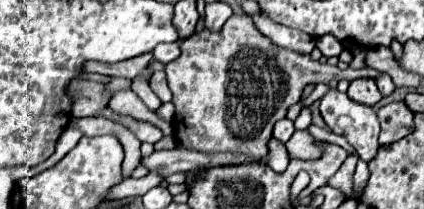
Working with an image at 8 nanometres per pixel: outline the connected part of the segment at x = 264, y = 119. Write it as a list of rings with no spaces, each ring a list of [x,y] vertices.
[[[231,16],[229,22],[225,22],[223,30],[213,34],[213,32],[197,32],[193,36],[189,36],[187,40],[181,42],[181,56],[169,64],[165,64],[165,74],[167,74],[167,82],[169,82],[169,88],[173,92],[173,104],[175,104],[175,116],[173,116],[173,130],[175,130],[175,140],[177,140],[177,146],[181,148],[189,148],[189,150],[201,150],[201,152],[233,152],[233,154],[245,154],[245,156],[251,156],[251,158],[265,158],[267,156],[267,142],[271,138],[271,132],[273,132],[273,124],[279,120],[279,118],[285,118],[287,114],[287,108],[295,102],[301,100],[301,92],[303,88],[311,82],[311,84],[317,84],[319,80],[321,82],[329,82],[329,80],[355,80],[355,78],[375,78],[379,72],[373,70],[373,68],[363,68],[363,70],[353,70],[353,68],[347,68],[347,70],[339,70],[337,66],[329,66],[329,64],[321,64],[321,62],[313,62],[309,56],[301,56],[297,52],[291,52],[291,50],[285,50],[285,48],[279,48],[275,46],[273,42],[269,42],[269,38],[265,38],[253,24],[253,20],[249,16]]]

